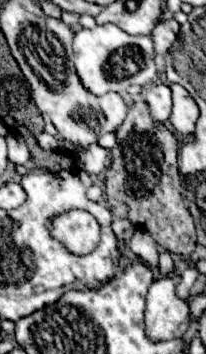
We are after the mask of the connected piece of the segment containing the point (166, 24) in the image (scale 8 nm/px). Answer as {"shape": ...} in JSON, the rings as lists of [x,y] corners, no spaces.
{"shape":[[[164,19],[154,27],[152,41],[154,41],[156,53],[166,53],[172,47],[172,43],[176,41],[178,29],[180,29],[180,25],[176,23],[176,19]]]}

